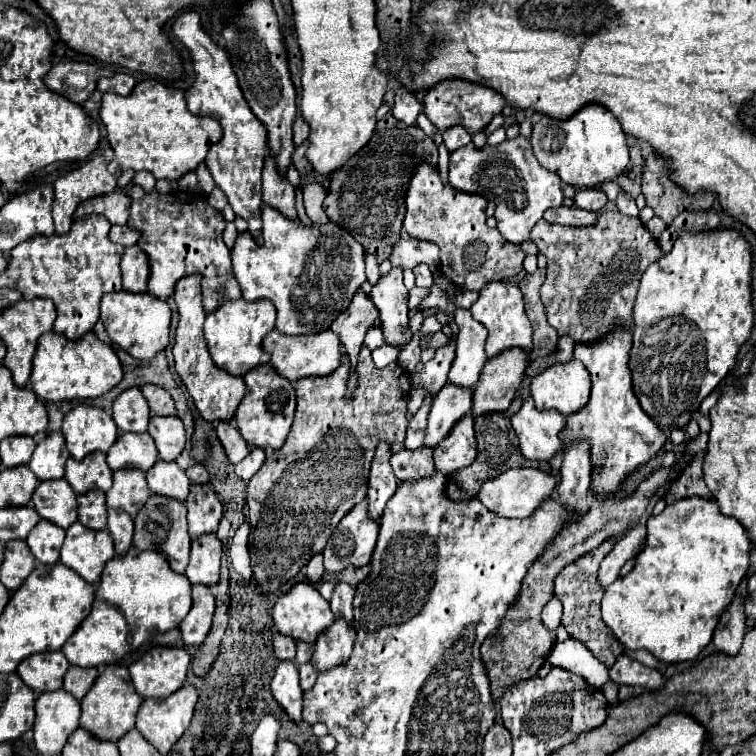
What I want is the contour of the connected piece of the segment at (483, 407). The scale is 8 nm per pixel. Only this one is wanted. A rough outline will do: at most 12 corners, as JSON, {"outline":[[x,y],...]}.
{"outline":[[530,354],[490,358],[474,386],[474,416],[504,412]]}

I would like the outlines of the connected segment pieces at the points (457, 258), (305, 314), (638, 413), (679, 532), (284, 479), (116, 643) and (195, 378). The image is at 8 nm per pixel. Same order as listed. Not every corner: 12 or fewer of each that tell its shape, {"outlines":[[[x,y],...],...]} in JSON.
{"outlines":[[[420,162],[404,230],[440,246],[464,290],[508,280],[526,254],[486,226],[486,200]],[[262,204],[234,276],[268,298],[282,334],[330,330],[366,280],[336,222],[304,226]],[[620,320],[576,344],[592,376],[564,446],[592,442],[592,488],[610,494],[666,442],[638,406]],[[690,496],[648,518],[602,618],[694,660],[750,564],[742,524]],[[410,374],[296,382],[282,450],[248,482],[252,576],[298,574],[404,442]],[[132,546],[62,652],[116,664],[180,626],[188,578]],[[200,276],[180,278],[174,368],[208,422],[230,420],[246,394],[214,366],[202,334]]]}

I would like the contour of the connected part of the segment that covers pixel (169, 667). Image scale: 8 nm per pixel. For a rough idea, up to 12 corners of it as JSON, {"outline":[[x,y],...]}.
{"outline":[[152,646],[130,666],[140,696],[184,684],[184,648]]}

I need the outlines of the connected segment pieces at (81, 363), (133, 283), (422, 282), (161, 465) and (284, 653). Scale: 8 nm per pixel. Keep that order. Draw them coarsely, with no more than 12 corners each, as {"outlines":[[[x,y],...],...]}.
{"outlines":[[[46,332],[30,384],[38,398],[96,398],[122,364],[94,332]],[[138,246],[122,254],[122,288],[146,292],[148,262]],[[426,264],[414,266],[416,286],[430,288],[432,272]],[[158,460],[146,472],[148,488],[186,500],[190,478],[176,462]],[[274,632],[272,644],[278,660],[294,660],[294,638]]]}

